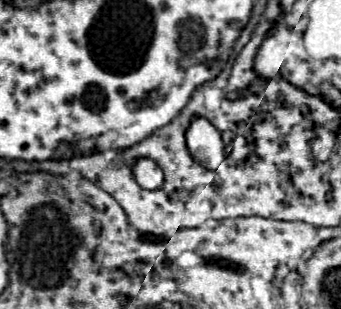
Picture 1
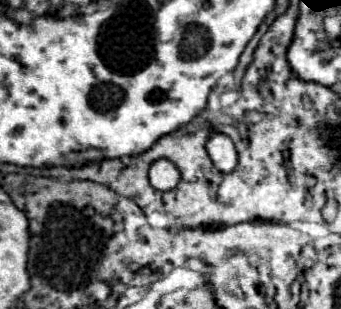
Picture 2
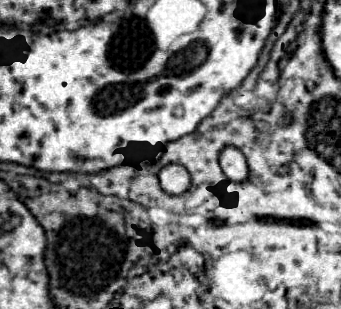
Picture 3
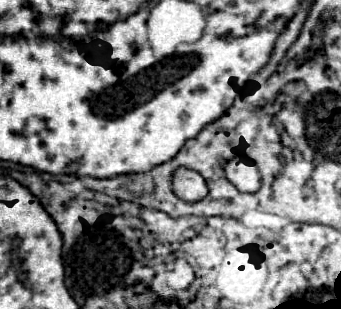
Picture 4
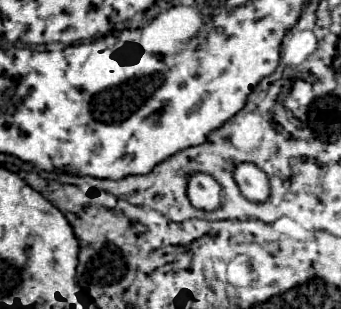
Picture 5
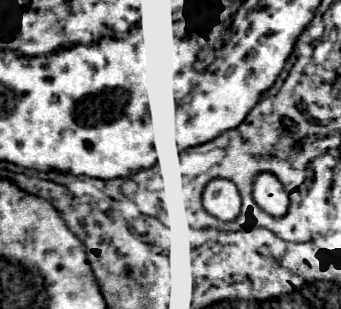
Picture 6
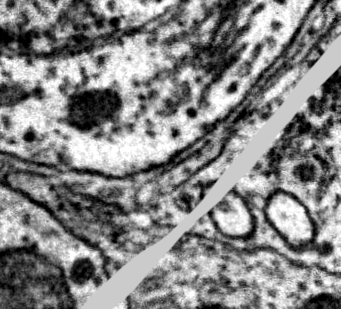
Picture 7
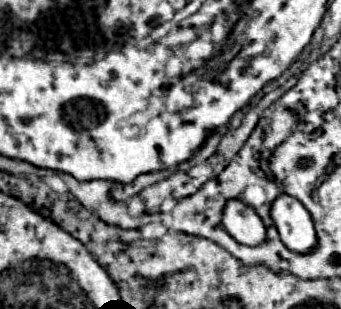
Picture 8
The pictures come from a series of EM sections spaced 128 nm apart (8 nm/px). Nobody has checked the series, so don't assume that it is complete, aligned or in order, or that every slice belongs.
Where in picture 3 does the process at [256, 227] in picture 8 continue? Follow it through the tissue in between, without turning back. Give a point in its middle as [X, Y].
[175, 181]

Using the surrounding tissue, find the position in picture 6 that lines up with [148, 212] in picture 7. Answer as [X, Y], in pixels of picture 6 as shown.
[144, 215]

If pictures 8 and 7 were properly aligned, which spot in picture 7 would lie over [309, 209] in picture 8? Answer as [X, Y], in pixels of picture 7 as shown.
[319, 218]

